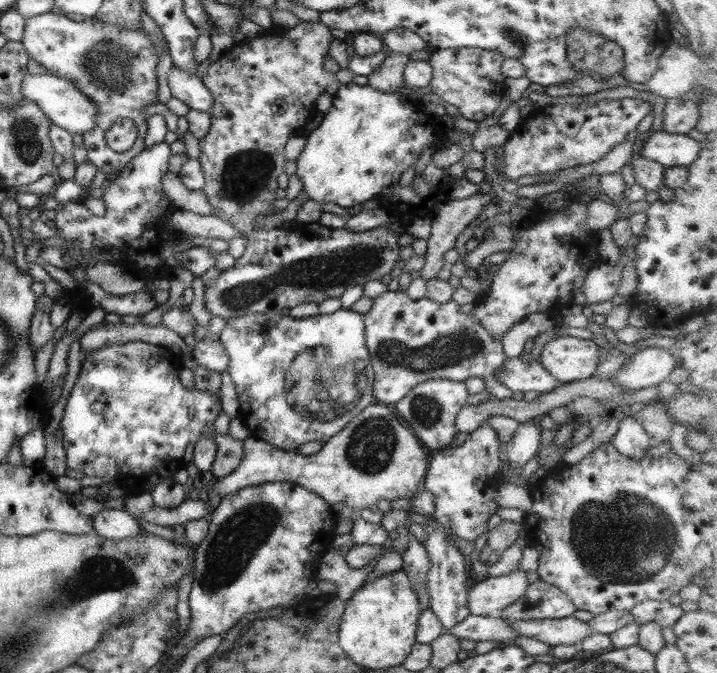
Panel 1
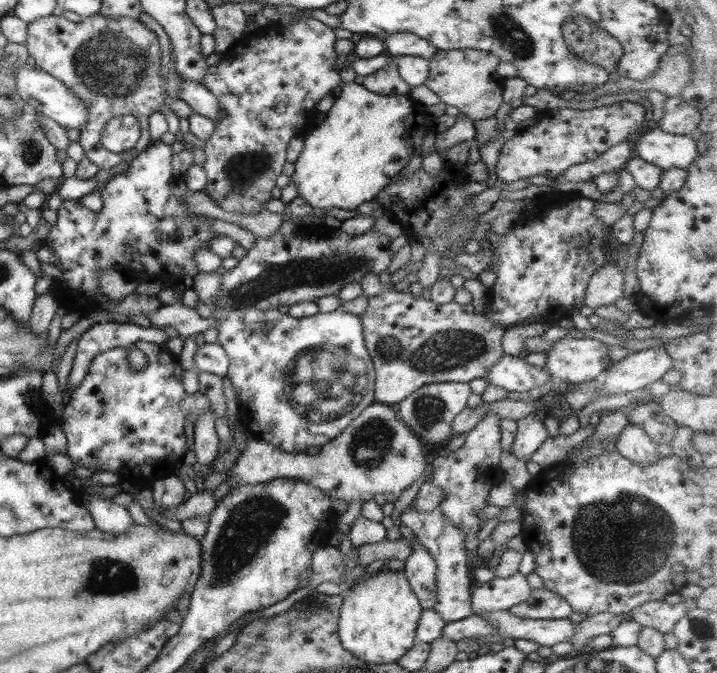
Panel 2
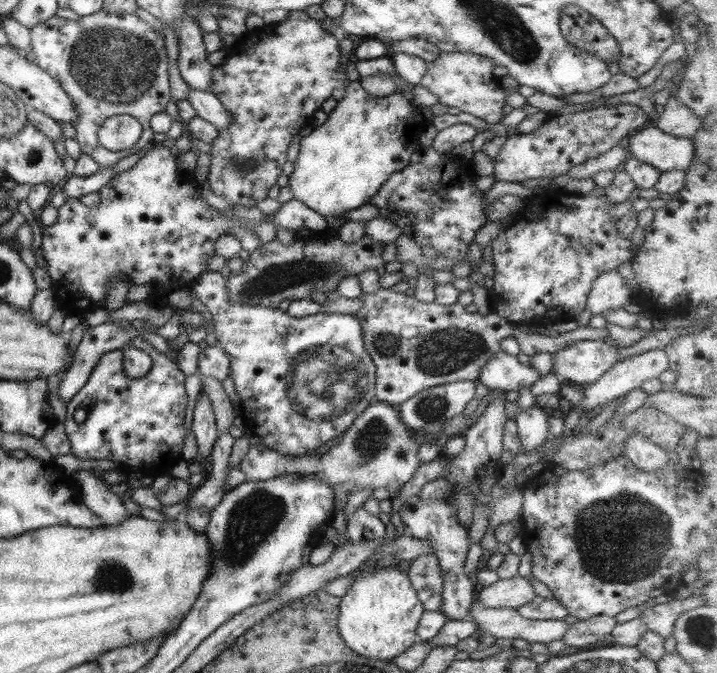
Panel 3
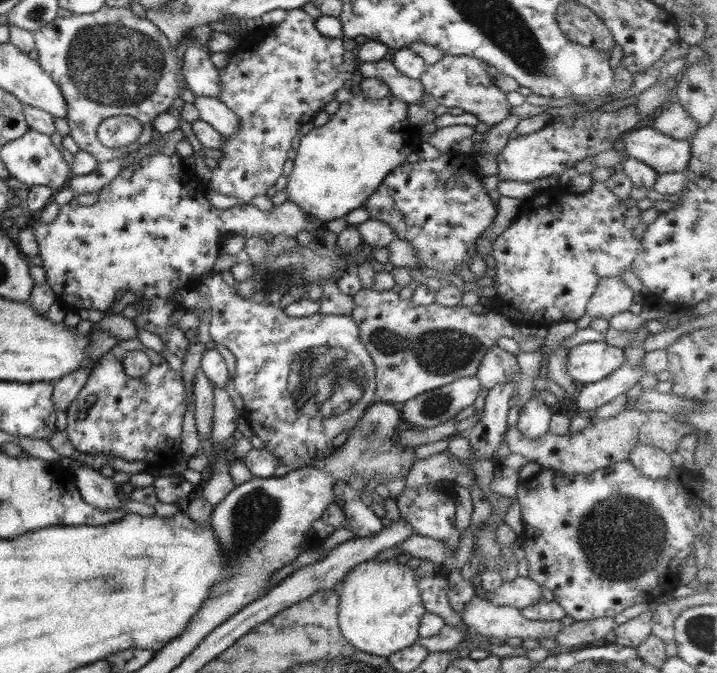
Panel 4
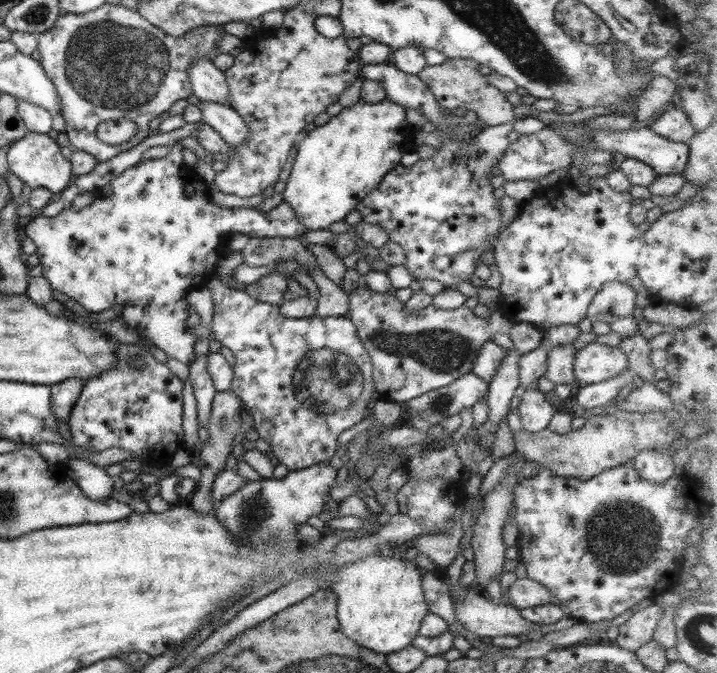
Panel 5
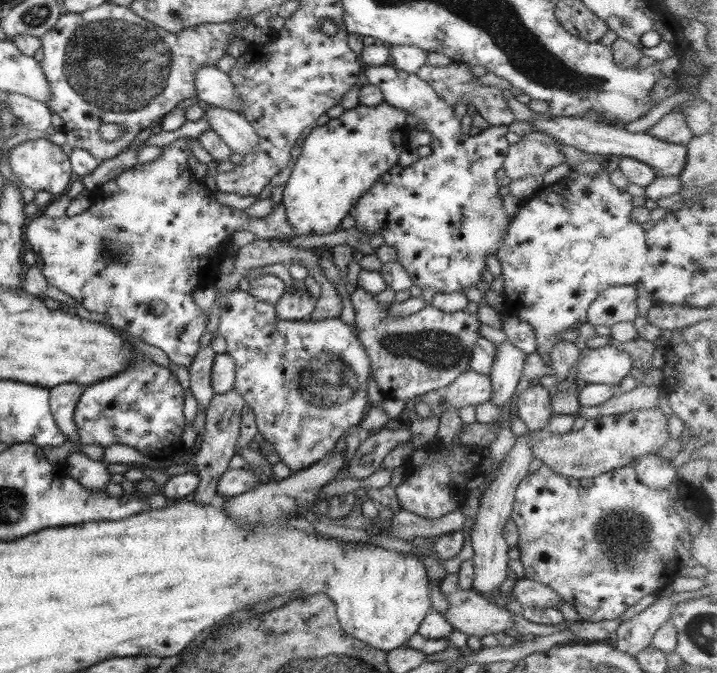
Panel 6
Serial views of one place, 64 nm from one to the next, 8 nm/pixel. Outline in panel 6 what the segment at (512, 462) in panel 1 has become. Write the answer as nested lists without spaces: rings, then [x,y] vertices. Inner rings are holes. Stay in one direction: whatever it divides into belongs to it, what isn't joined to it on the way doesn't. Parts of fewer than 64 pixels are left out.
[[[539,383],[522,390],[515,399],[517,416],[525,423],[527,431],[535,432],[546,428],[549,418],[553,416],[547,390]]]

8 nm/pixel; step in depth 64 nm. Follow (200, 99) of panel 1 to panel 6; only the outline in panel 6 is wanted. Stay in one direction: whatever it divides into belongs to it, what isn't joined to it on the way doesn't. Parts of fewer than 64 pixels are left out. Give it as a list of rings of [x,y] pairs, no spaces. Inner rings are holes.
[[[209,106],[203,110],[203,117],[209,121],[209,128],[235,154],[251,154],[257,146],[257,133],[245,117],[233,110]]]

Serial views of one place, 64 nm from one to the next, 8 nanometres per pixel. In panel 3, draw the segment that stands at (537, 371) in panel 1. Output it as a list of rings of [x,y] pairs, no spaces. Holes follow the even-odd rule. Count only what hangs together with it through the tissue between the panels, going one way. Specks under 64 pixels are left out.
[[[499,350],[483,365],[476,381],[488,390],[519,392],[523,387],[530,387],[541,377],[541,374],[531,366],[521,364],[516,356]]]

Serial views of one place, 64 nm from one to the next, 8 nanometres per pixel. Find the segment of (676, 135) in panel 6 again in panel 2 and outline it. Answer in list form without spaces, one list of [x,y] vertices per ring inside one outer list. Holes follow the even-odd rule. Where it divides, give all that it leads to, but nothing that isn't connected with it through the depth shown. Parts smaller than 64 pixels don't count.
[[[679,96],[668,97],[664,103],[664,113],[658,121],[658,129],[667,134],[695,135],[700,120],[700,111],[685,103]]]

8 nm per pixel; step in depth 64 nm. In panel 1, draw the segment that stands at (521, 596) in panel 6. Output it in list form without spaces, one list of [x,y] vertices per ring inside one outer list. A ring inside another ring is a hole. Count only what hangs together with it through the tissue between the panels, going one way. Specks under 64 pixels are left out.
[[[518,570],[504,576],[476,580],[474,586],[467,589],[467,608],[470,614],[475,616],[497,615],[505,606],[523,596],[527,584],[526,574]]]

